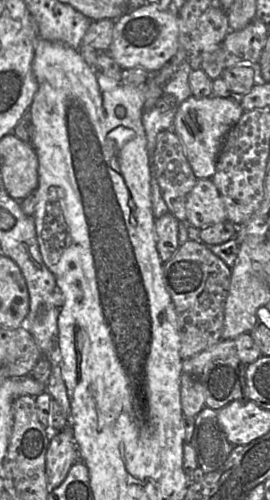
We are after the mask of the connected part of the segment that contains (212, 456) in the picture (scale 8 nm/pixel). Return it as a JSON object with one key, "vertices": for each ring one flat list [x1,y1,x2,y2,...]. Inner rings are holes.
{"vertices":[[208,406,195,417,190,444,195,448,199,467,205,474,220,468,234,449,219,424,218,411]]}

